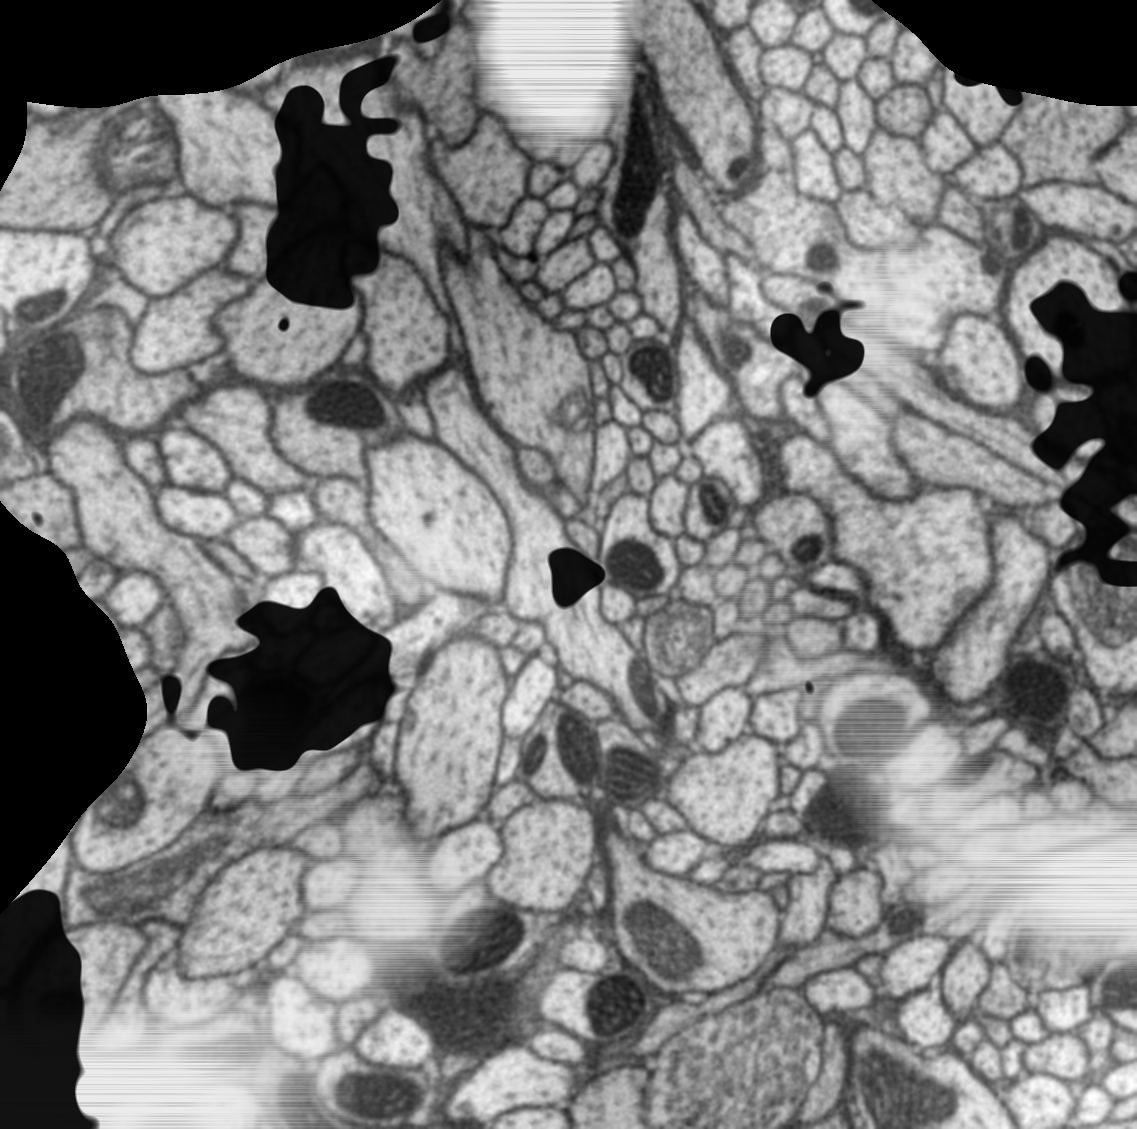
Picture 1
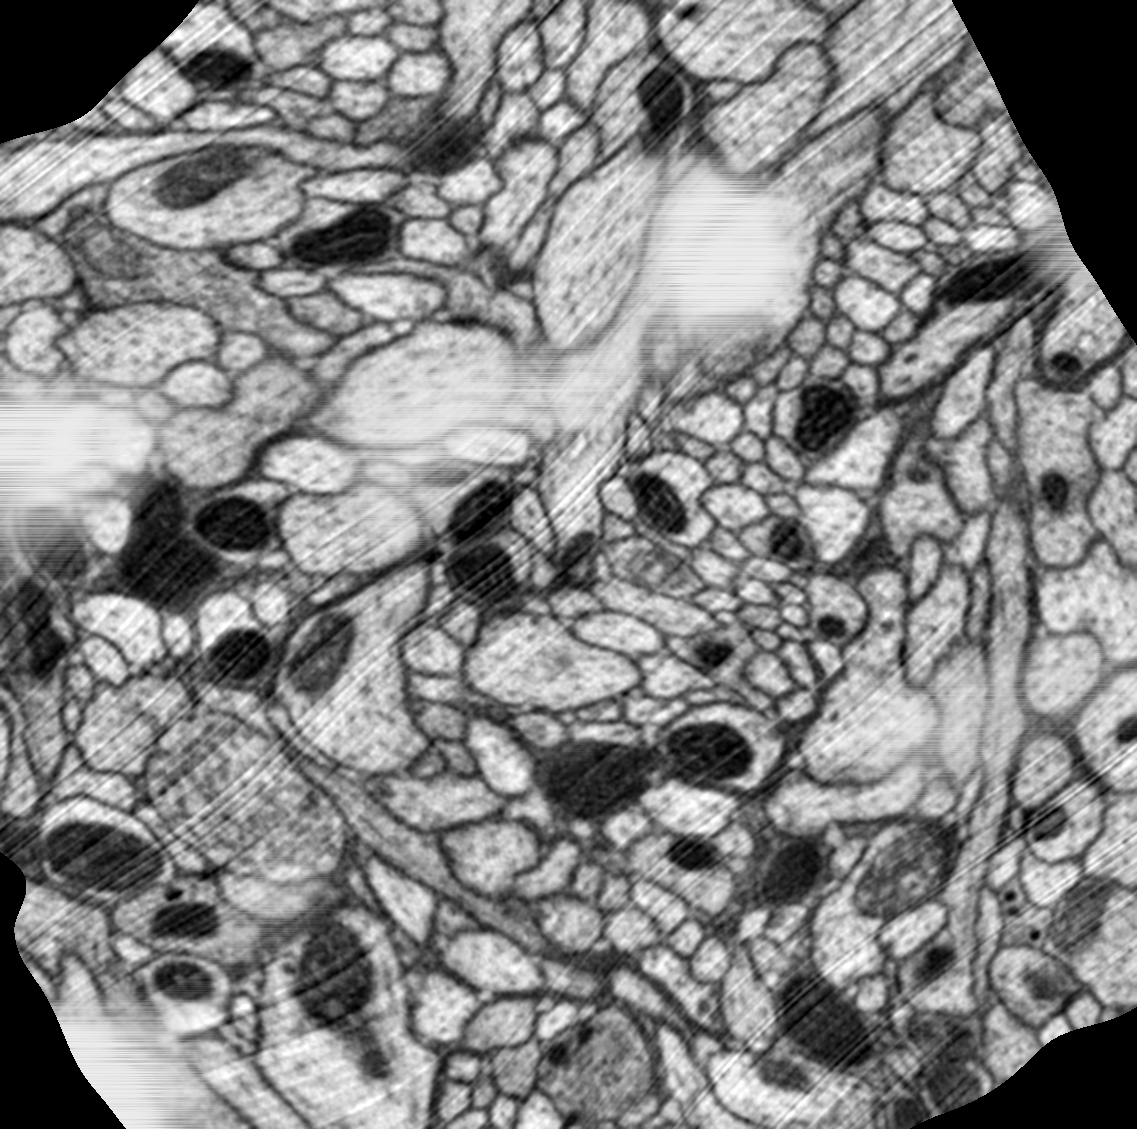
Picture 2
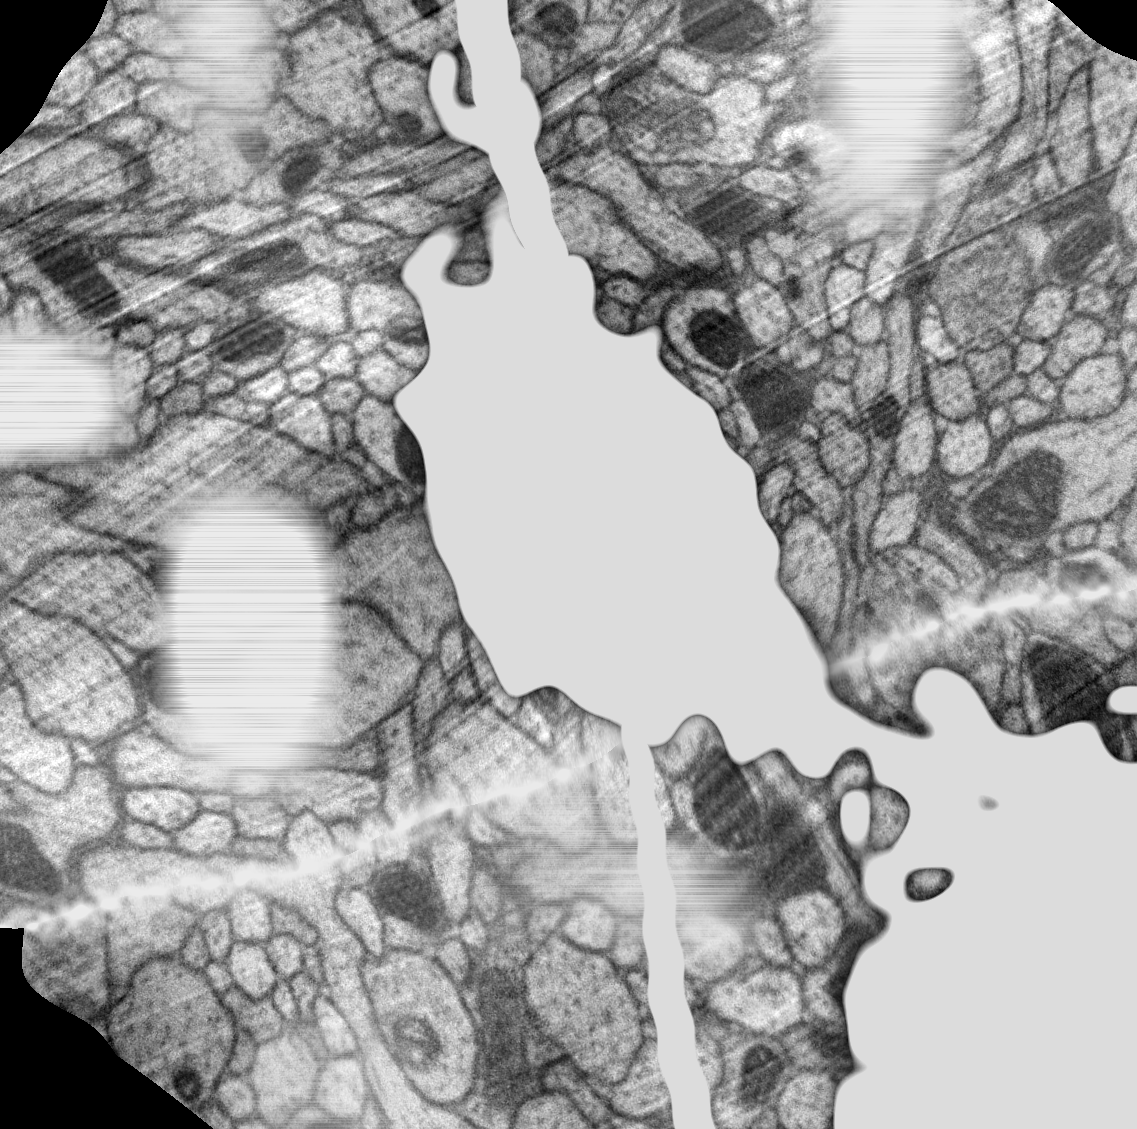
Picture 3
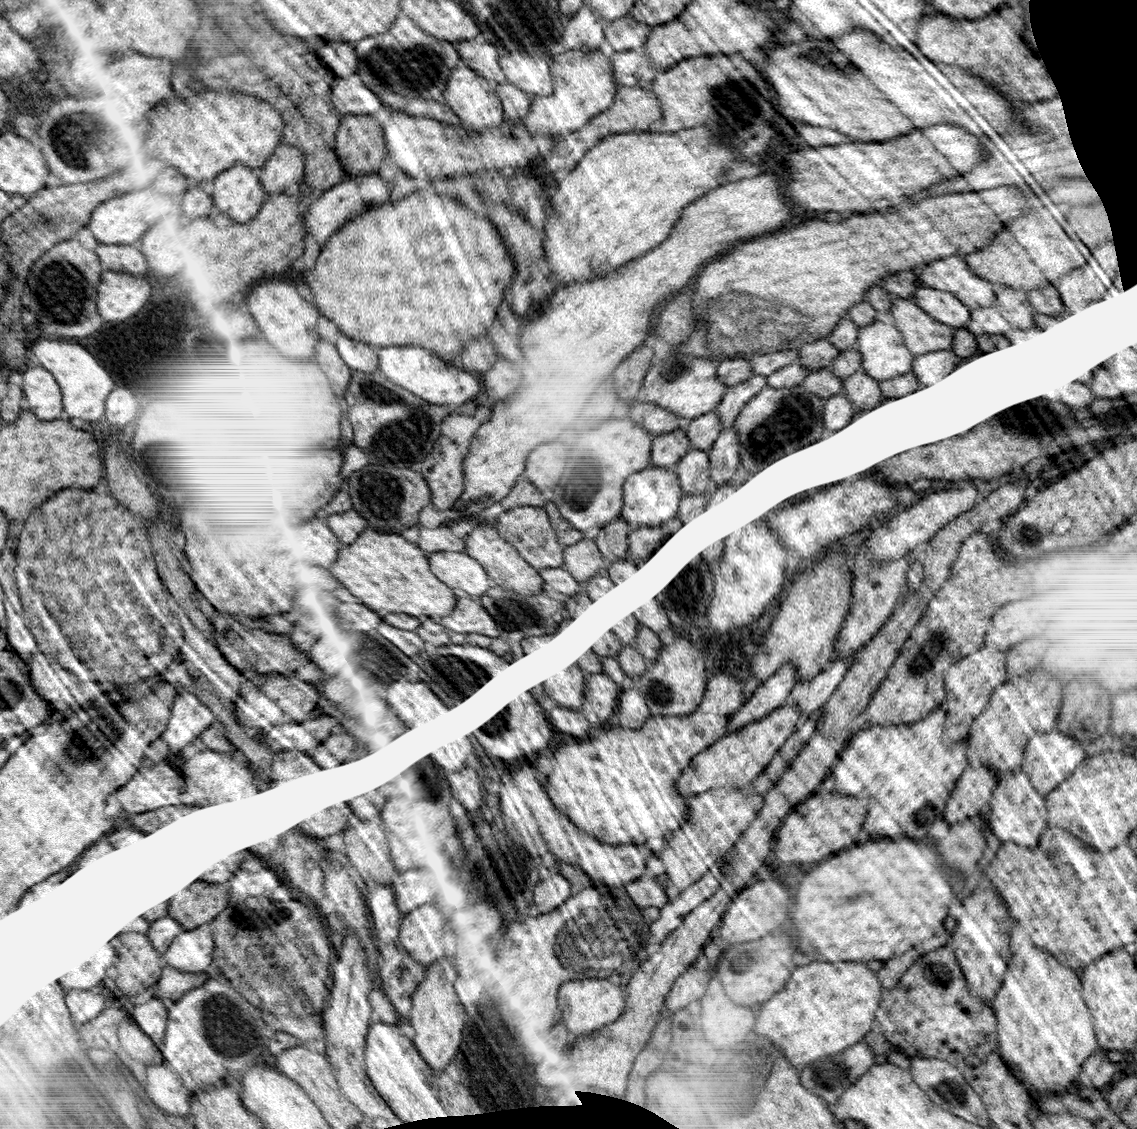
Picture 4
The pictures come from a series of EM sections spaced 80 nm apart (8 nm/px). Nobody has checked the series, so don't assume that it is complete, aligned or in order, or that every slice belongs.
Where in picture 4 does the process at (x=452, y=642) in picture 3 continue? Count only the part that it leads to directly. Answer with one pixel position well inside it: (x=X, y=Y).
(x=503, y=380)

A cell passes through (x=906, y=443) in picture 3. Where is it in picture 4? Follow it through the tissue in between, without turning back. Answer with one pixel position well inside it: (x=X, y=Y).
(x=224, y=787)

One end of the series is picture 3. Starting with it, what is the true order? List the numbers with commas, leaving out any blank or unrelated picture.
3, 1, 2, 4

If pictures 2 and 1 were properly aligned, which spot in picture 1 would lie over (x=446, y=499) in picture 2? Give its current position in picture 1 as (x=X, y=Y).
(x=553, y=766)

